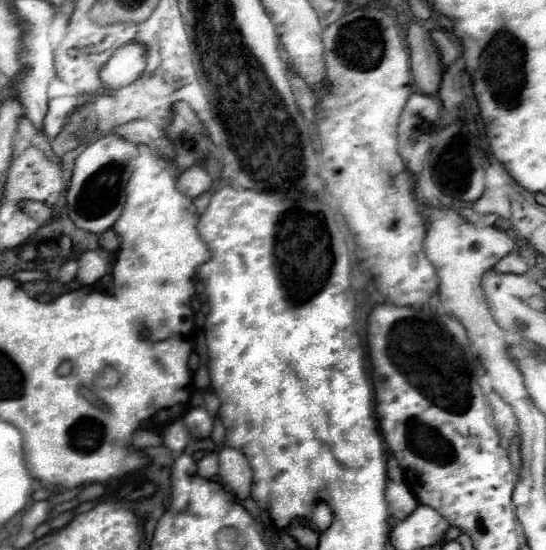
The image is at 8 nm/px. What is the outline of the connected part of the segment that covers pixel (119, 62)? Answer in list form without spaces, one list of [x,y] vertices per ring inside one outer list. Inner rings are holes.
[[[141,44],[121,46],[111,60],[101,68],[101,80],[105,88],[121,88],[137,80],[145,70],[145,48]]]

